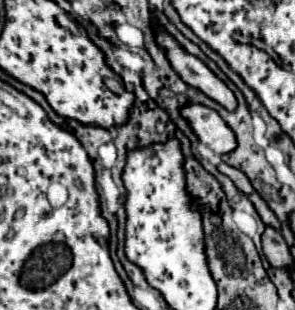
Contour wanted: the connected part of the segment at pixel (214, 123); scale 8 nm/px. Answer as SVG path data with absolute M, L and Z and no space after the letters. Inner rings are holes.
M186 103L180 107L180 115L188 121L190 129L194 131L194 135L206 143L212 151L220 153L228 153L236 147L236 137L230 131L230 127L222 121L222 117L206 107L206 105L194 105L194 103Z

